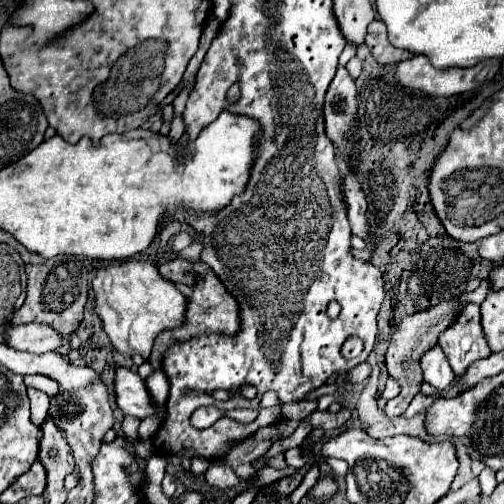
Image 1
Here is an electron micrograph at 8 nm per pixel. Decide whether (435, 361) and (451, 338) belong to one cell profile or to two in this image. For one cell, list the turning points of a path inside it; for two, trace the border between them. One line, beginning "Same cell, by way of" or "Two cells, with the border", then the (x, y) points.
Two cells, with the border (438, 344), (440, 344), (443, 354), (446, 356), (447, 362), (450, 364), (452, 371), (454, 371), (455, 373), (455, 376)

